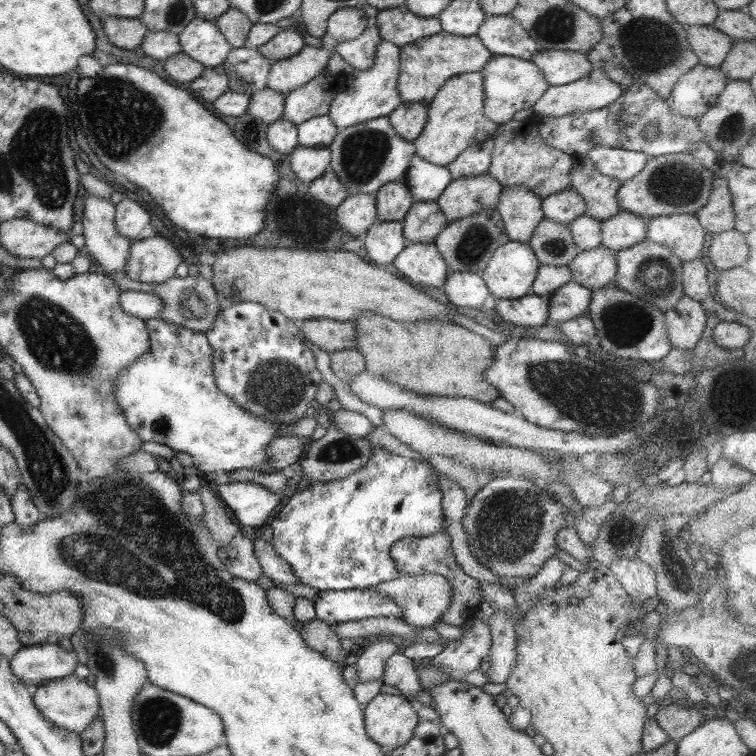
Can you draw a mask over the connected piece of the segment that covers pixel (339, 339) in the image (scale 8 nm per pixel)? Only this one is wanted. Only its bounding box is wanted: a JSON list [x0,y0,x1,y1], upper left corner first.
[296,319,355,354]

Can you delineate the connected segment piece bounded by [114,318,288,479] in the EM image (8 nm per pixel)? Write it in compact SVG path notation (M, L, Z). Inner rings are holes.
M156 318L142 319L147 329L149 342L147 352L143 352L127 370L119 372L114 379L115 403L125 417L131 430L142 442L157 442L169 446L174 452L185 452L191 456L193 467L204 473L209 479L217 471L229 473L237 469L261 472L267 466L264 448L276 436L279 427L288 424L273 424L258 416L253 416L235 405L223 395L213 379L213 363L211 363L211 347L206 334L198 333L161 322Z

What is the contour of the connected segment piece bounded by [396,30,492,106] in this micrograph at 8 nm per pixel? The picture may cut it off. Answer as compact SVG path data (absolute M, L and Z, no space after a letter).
M441 30L399 47L399 74L396 91L402 102L428 105L440 86L458 73L479 73L492 54L475 36L460 37Z

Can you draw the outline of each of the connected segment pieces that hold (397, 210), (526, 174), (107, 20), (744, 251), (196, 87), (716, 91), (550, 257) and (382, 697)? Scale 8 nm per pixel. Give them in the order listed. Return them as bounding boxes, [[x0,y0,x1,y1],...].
[[375,180,414,221],[487,114,573,199],[101,16,148,52],[708,228,748,270],[187,65,229,105],[666,62,729,119],[527,218,579,266],[363,693,418,747]]

